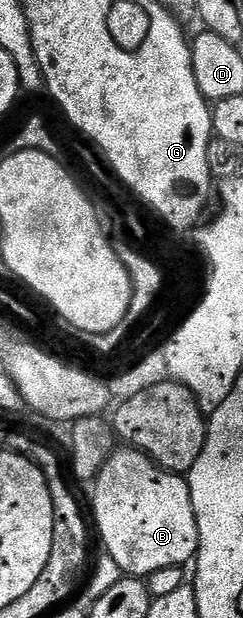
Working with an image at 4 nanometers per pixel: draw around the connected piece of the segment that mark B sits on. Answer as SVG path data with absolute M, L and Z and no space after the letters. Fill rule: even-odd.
M121 450L125 451L113 451L93 487L97 488L91 519L96 533L101 534L104 554L115 561L118 572L129 577L148 577L159 569L192 564L197 558L199 529L188 482L158 467L142 451Z

